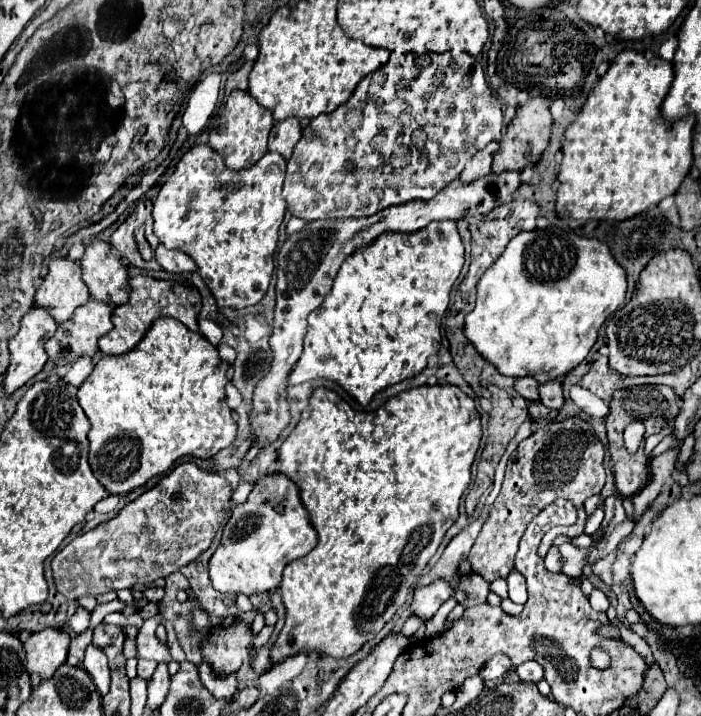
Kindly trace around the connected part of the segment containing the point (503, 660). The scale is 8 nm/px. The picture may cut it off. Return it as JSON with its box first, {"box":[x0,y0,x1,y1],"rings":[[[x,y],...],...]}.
{"box":[479,653,511,681],"rings":[[[499,653],[499,655],[495,655],[495,657],[493,657],[493,659],[479,671],[479,675],[481,675],[483,681],[493,681],[493,679],[503,677],[509,669],[511,669],[511,661],[509,661],[509,657],[503,655],[503,653]]]}

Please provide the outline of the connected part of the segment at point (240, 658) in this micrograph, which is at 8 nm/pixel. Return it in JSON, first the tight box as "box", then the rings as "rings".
{"box":[201,619,255,677],"rings":[[[235,619],[229,625],[219,625],[219,631],[203,643],[201,655],[213,667],[217,677],[235,675],[253,657],[255,633],[247,621]]]}

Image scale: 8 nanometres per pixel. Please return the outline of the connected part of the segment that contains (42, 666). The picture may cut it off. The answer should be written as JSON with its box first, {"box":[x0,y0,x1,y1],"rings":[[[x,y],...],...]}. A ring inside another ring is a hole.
{"box":[25,627,71,679],"rings":[[[47,627],[47,631],[33,633],[25,641],[27,671],[39,673],[41,679],[53,677],[57,667],[67,659],[69,643],[71,643],[71,635],[63,629]]]}

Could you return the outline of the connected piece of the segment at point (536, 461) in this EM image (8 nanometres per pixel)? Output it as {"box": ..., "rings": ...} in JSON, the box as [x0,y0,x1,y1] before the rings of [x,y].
{"box":[467,417,605,581],"rings":[[[581,417],[553,421],[545,429],[537,429],[531,437],[521,441],[509,457],[501,493],[467,557],[471,567],[487,581],[507,577],[513,569],[515,551],[519,547],[519,539],[523,537],[523,531],[531,519],[535,519],[539,511],[543,511],[555,499],[571,499],[575,503],[575,537],[581,535],[585,527],[583,501],[589,495],[599,493],[605,485],[603,455],[605,447],[597,439],[593,427]]]}

